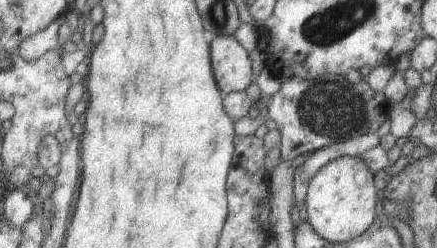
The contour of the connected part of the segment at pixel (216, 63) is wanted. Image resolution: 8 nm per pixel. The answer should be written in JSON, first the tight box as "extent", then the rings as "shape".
{"extent":[209,35,254,96],"shape":[[[232,35],[209,37],[209,54],[212,73],[222,96],[233,91],[244,91],[254,82],[249,53]]]}

